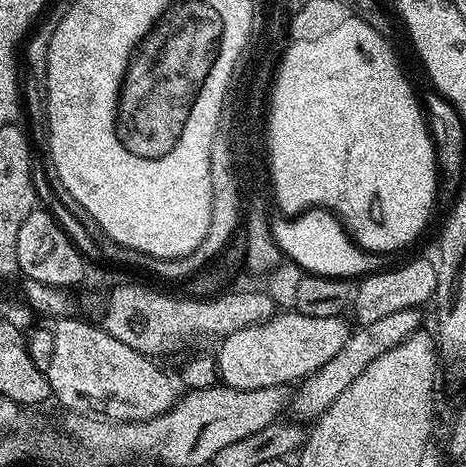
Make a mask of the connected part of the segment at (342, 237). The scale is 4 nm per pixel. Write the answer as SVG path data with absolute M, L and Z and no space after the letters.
M316 208L290 218L281 218L273 222L276 227L276 241L283 254L309 274L358 279L385 268L385 258L381 254L369 253L356 244L340 219L329 210Z

